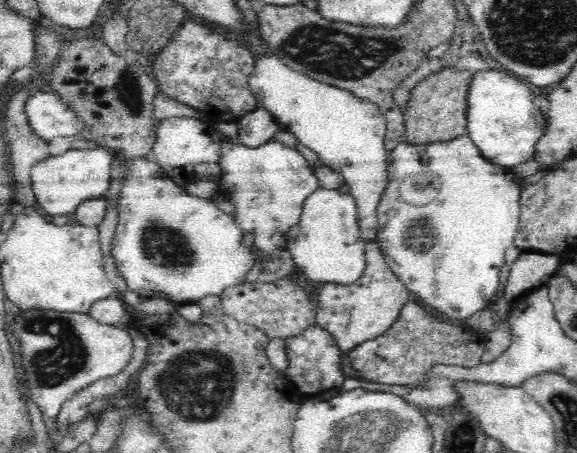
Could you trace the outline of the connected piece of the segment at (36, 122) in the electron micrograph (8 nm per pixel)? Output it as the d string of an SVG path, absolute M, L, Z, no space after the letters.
M48 88L37 91L25 104L24 110L30 127L43 141L55 137L78 138L85 131L85 122L76 114L74 107Z

